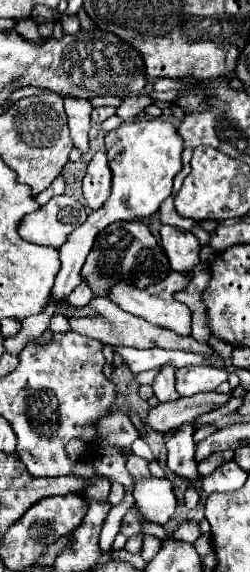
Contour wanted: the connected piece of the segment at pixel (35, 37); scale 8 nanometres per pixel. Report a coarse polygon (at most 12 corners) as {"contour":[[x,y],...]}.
{"contour":[[34,20],[16,22],[16,32],[24,40],[40,42]]}

